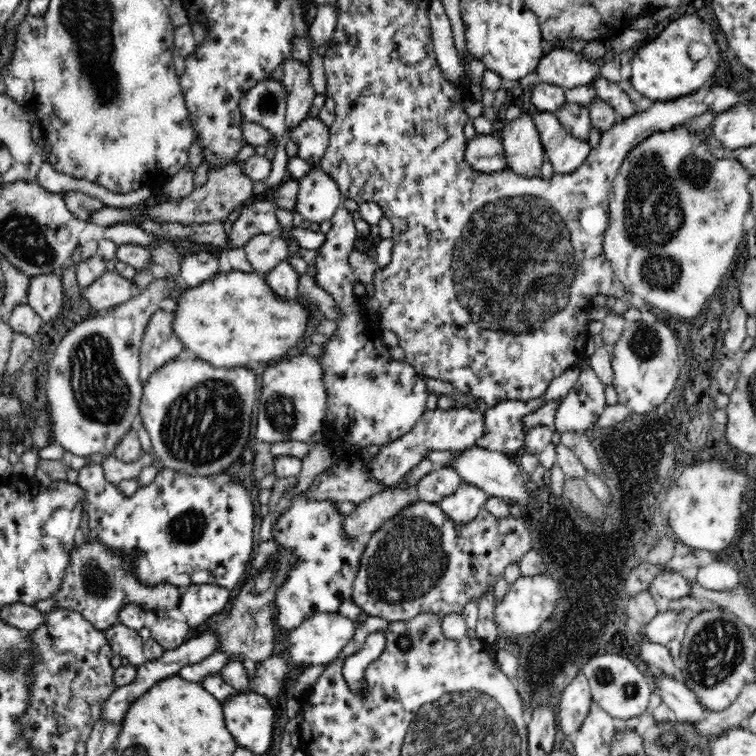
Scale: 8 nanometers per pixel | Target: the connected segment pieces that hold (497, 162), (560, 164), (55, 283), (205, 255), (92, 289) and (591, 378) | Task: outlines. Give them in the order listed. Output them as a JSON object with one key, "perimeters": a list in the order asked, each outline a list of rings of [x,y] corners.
{"perimeters":[[[[477,134],[470,138],[464,150],[465,163],[481,173],[506,172],[504,149],[499,138]]],[[[537,113],[532,116],[536,125],[540,143],[544,147],[548,160],[556,173],[568,174],[574,172],[591,152],[589,140],[581,140],[573,136],[553,113]]],[[[54,273],[29,277],[27,302],[43,322],[52,322],[60,314],[63,289],[60,280]]],[[[208,251],[188,253],[179,260],[180,276],[188,287],[197,287],[218,273],[218,260]]],[[[104,271],[100,278],[88,286],[80,286],[81,294],[92,310],[104,312],[124,302],[131,294],[134,284],[116,271]]],[[[583,361],[579,368],[578,382],[563,398],[556,412],[554,428],[558,434],[589,431],[607,406],[604,384],[592,371],[590,361]]]]}

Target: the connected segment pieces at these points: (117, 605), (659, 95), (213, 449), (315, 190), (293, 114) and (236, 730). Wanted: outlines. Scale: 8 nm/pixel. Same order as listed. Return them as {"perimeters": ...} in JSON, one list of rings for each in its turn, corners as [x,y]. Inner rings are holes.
{"perimeters":[[[[96,534],[92,535],[84,535],[84,540],[80,544],[75,543],[70,548],[66,574],[60,588],[52,596],[58,607],[80,612],[94,628],[105,631],[117,623],[118,616],[126,604],[138,604],[146,613],[154,613],[158,618],[159,614],[176,610],[181,606],[183,589],[168,582],[150,585],[149,589],[146,589],[146,586],[137,580],[137,574],[134,575],[130,567],[124,565],[127,562],[126,557],[139,556],[137,550],[111,550],[97,539]]],[[[684,16],[671,22],[659,34],[650,44],[642,44],[632,57],[632,74],[629,80],[634,90],[644,98],[660,102],[680,99],[706,87],[706,80],[714,75],[718,66],[718,45],[712,38],[710,25],[704,24],[696,16]],[[692,46],[696,46],[700,54],[704,52],[704,56],[694,60],[694,56],[690,54]]],[[[176,357],[143,383],[138,416],[164,468],[188,476],[214,476],[226,472],[244,452],[256,404],[256,375],[250,369],[214,368],[203,360]]],[[[318,166],[298,179],[298,186],[296,212],[305,220],[318,223],[330,220],[342,206],[343,198],[338,185]]],[[[294,58],[287,61],[276,73],[272,80],[278,80],[287,89],[286,114],[286,155],[289,160],[298,158],[299,147],[293,138],[296,128],[304,121],[313,108],[315,93],[311,85],[310,68],[304,67]]],[[[250,692],[238,693],[227,696],[221,704],[226,728],[238,747],[247,748],[257,755],[264,754],[272,746],[274,710],[266,696]]]]}

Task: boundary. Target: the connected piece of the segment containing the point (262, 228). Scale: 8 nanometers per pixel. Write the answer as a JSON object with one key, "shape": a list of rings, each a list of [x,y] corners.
{"shape":[[[270,196],[255,198],[245,207],[233,224],[229,238],[233,248],[243,247],[252,236],[271,232],[278,232],[284,236],[286,229],[278,223],[275,216],[276,206]]]}

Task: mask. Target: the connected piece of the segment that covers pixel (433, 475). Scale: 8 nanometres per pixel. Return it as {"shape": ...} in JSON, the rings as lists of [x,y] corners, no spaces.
{"shape":[[[454,467],[434,469],[417,482],[416,494],[420,501],[435,503],[456,492],[462,483],[462,477]]]}

